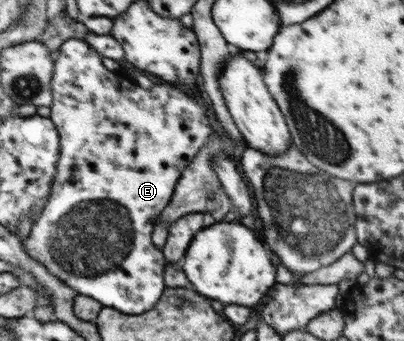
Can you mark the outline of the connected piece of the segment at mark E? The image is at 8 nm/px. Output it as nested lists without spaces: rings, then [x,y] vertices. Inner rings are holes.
[[[68,39],[58,50],[49,115],[59,134],[57,175],[46,207],[21,243],[31,258],[79,294],[121,313],[139,315],[155,307],[165,289],[163,275],[167,261],[151,242],[153,227],[183,170],[212,134],[211,119],[197,95],[175,84],[159,80],[153,87],[141,87],[125,70],[109,71],[102,63],[102,55],[85,40]]]

